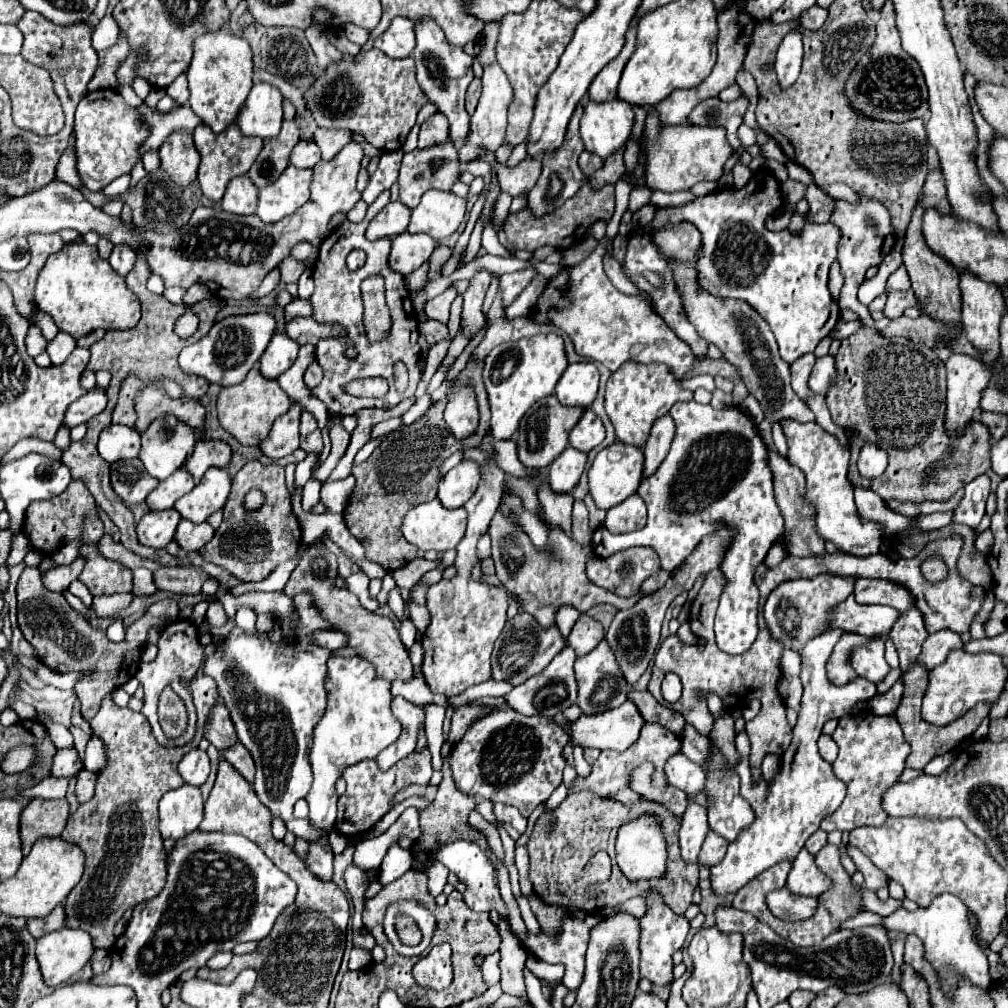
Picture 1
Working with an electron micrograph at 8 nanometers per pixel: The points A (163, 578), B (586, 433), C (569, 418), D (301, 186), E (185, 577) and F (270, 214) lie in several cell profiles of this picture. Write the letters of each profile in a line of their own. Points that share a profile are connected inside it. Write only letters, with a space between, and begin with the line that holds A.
A E
B
C
D F

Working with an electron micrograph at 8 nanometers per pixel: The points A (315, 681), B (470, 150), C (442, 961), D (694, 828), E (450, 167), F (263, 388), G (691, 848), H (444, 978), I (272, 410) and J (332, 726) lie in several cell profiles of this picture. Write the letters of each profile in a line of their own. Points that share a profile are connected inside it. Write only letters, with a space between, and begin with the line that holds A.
A
B
C H
D G
E
F I
J

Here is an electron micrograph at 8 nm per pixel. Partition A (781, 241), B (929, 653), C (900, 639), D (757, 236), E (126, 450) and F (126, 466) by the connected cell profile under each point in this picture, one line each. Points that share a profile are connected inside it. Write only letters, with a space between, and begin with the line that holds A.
A D
B
C
E
F

